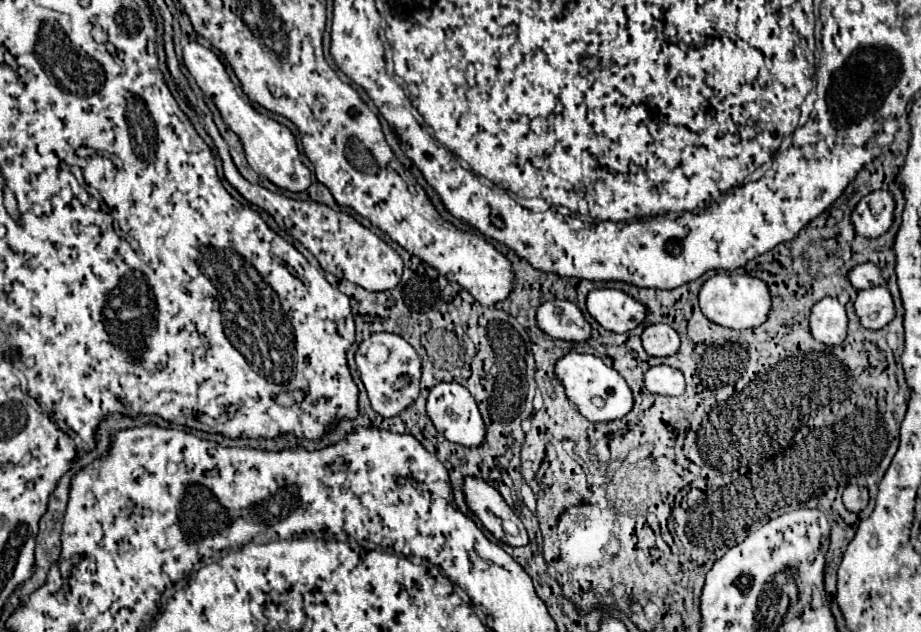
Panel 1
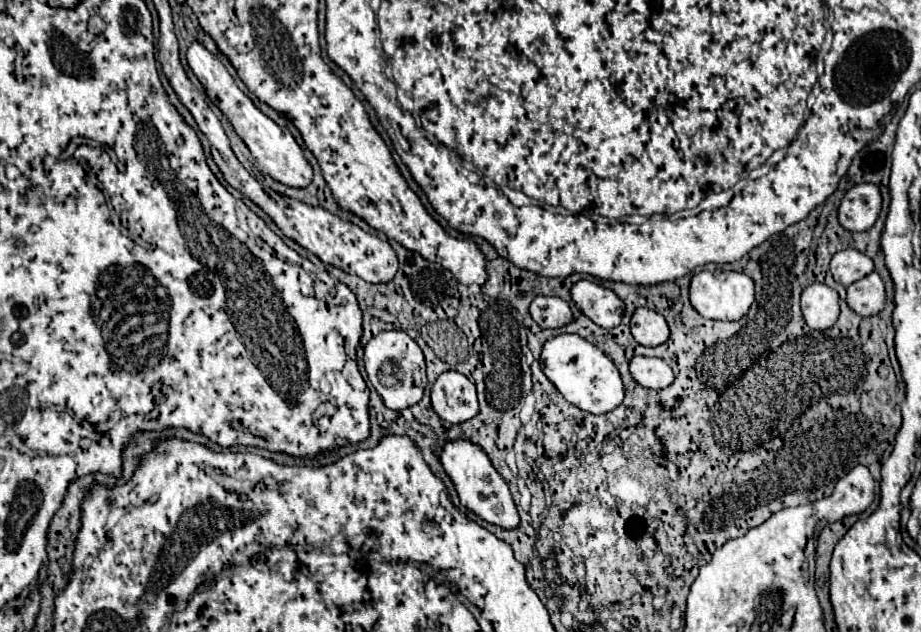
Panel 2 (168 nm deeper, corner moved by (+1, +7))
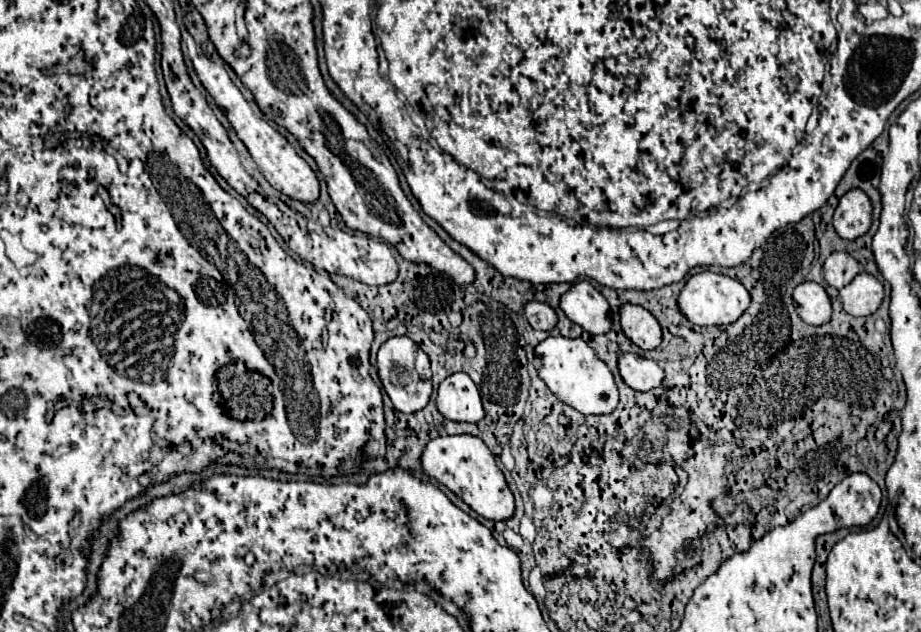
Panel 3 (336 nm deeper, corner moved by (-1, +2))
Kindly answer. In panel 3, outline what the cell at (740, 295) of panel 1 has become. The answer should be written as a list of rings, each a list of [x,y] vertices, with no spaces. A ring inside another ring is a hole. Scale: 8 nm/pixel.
[[[703,270],[703,272],[693,274],[685,282],[683,290],[679,292],[677,304],[679,304],[681,314],[691,324],[697,324],[697,326],[713,326],[713,324],[723,326],[723,324],[735,322],[749,308],[751,296],[739,280],[733,280],[733,278],[723,276],[723,274],[713,274],[711,270]]]

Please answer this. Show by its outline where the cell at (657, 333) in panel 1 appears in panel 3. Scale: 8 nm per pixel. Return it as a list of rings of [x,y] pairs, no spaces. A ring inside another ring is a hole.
[[[623,304],[619,308],[619,316],[625,336],[639,348],[653,350],[661,344],[661,326],[649,310],[635,304]]]

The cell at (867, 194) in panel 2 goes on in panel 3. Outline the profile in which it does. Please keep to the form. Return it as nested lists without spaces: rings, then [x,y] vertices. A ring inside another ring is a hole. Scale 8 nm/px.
[[[849,190],[835,208],[835,232],[845,240],[855,240],[871,228],[871,202],[863,190]]]

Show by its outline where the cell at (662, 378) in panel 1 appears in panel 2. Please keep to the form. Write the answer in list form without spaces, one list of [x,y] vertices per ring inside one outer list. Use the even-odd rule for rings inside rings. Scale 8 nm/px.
[[[633,357],[629,363],[633,379],[647,389],[665,389],[673,383],[673,369],[657,357]]]

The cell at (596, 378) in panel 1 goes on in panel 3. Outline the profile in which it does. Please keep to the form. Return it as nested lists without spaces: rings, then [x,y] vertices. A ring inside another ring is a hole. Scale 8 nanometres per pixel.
[[[549,336],[535,346],[533,366],[547,388],[565,404],[581,414],[611,414],[619,402],[619,390],[607,364],[581,338]]]

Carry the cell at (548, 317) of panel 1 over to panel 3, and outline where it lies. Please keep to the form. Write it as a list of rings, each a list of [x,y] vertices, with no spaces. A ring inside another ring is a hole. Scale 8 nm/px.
[[[529,302],[525,304],[525,318],[535,330],[553,330],[557,324],[557,314],[549,304],[543,302]]]

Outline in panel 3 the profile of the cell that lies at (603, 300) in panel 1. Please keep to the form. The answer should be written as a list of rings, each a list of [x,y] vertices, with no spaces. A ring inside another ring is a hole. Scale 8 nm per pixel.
[[[587,280],[573,284],[561,296],[561,310],[571,322],[579,324],[589,334],[605,334],[611,330],[611,308],[603,294]]]

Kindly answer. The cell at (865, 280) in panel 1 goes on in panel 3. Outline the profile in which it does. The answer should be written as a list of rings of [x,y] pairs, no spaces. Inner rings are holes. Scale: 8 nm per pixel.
[[[833,252],[823,264],[823,278],[833,288],[847,286],[859,274],[859,262],[847,252]]]

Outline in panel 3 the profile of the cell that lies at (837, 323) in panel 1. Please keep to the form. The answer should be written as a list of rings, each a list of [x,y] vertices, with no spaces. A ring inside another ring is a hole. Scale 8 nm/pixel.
[[[801,282],[793,290],[793,300],[797,304],[799,316],[813,326],[825,324],[831,320],[831,300],[823,286],[817,282]]]

